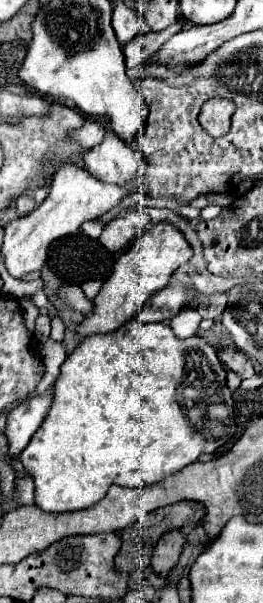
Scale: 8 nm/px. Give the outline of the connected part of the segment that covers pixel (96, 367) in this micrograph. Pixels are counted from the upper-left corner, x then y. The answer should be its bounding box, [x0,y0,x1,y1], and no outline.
[19,319,235,512]

